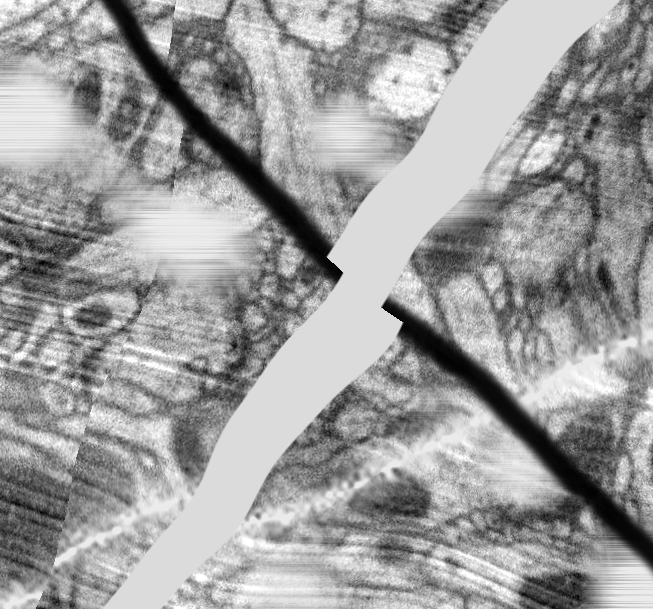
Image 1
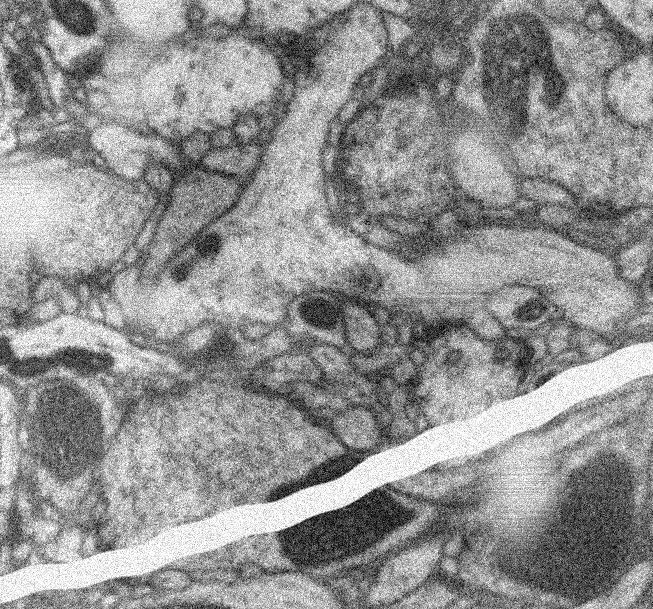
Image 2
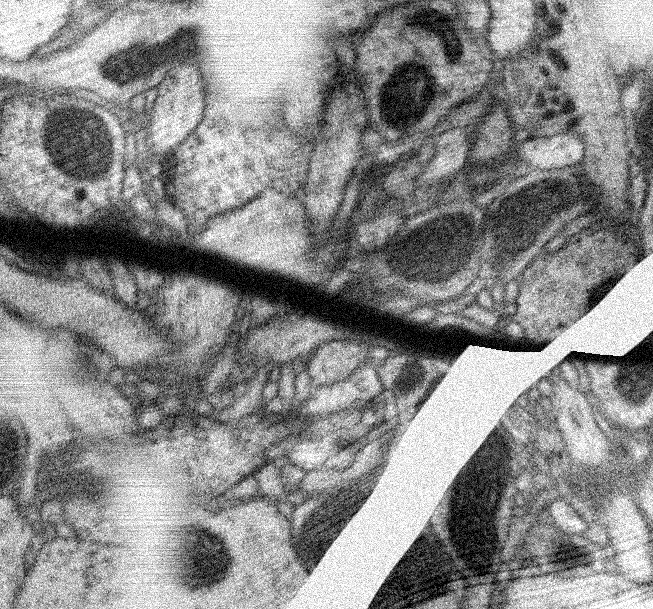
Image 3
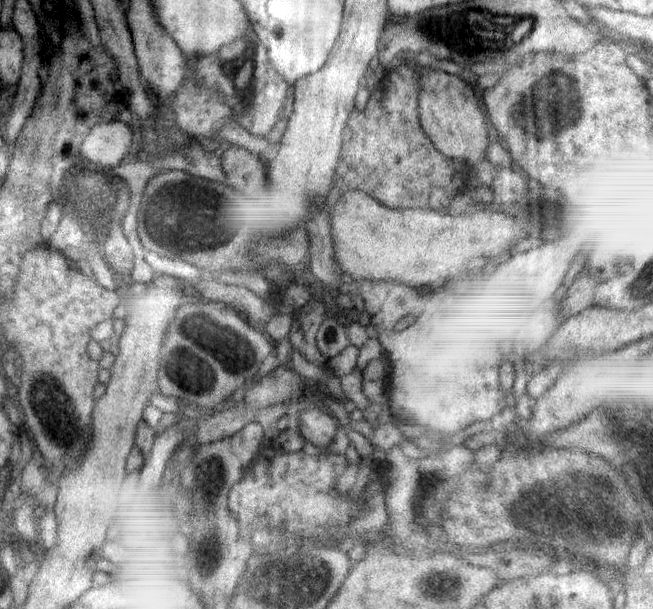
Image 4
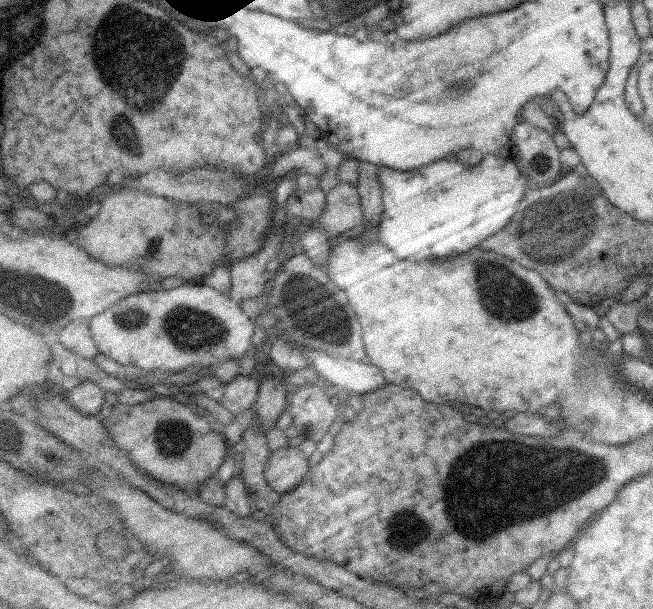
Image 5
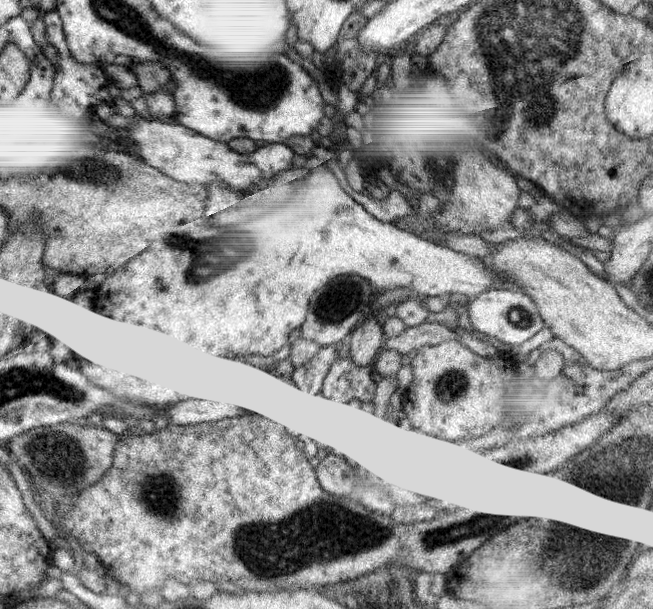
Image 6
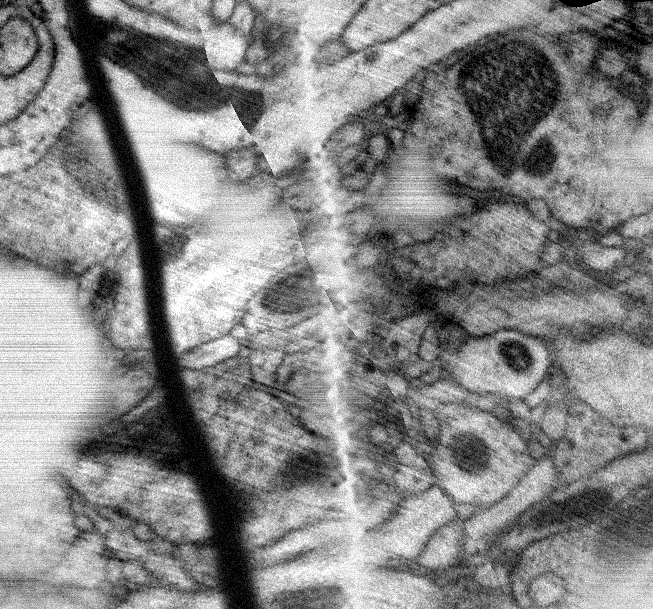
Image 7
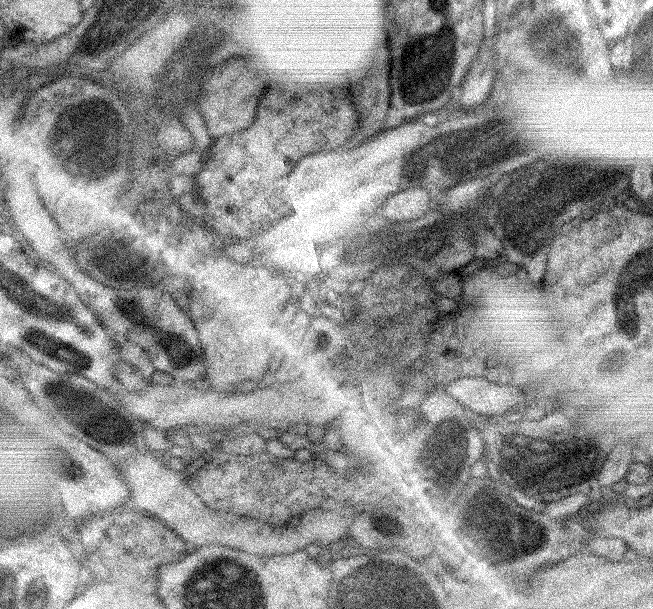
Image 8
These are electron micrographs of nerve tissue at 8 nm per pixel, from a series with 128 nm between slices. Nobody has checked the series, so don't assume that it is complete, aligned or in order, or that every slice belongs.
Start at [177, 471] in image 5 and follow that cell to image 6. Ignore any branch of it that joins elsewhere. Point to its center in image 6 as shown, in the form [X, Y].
[453, 393]

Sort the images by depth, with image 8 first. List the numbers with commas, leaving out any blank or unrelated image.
8, 3, 4, 1, 2, 6, 7, 5

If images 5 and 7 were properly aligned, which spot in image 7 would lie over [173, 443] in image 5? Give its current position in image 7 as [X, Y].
[481, 477]

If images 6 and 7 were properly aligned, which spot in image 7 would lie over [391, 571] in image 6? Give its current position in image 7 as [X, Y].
[424, 529]

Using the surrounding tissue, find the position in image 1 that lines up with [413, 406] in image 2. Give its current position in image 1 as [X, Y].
[235, 366]

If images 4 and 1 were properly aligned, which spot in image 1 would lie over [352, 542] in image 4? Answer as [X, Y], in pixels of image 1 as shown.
[343, 517]

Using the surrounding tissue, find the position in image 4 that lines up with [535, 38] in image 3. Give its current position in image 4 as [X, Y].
[133, 17]

